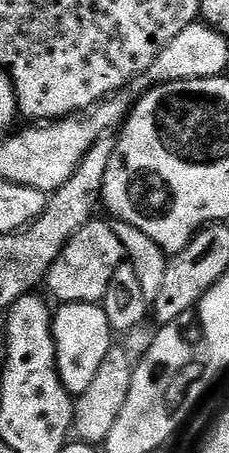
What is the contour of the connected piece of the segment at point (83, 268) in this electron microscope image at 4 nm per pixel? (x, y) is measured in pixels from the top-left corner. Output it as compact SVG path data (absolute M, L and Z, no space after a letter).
M96 217L91 220L91 222L86 223L75 236L68 241L65 245L65 249L61 249L61 253L57 257L57 261L53 261L53 265L49 269L49 273L47 274L45 280L45 287L48 287L49 290L52 291L53 294L59 298L58 302L60 304L65 303L99 303L105 297L105 289L109 289L109 281L113 279L113 273L117 273L117 269L119 267L124 266L125 256L123 253L123 246L121 245L121 241L117 241L117 233L113 233L113 229L111 228L111 223L105 221L102 223L102 218Z

